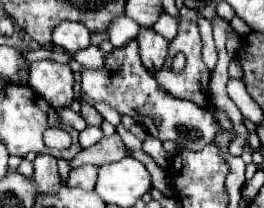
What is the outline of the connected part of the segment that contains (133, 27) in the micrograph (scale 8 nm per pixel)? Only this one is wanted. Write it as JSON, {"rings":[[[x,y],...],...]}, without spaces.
{"rings":[[[118,17],[118,19],[112,19],[110,21],[110,27],[106,29],[108,37],[110,37],[110,43],[114,47],[122,47],[124,43],[128,43],[130,39],[136,39],[138,37],[138,31],[140,31],[140,25],[134,23],[132,19],[128,17]]]}

